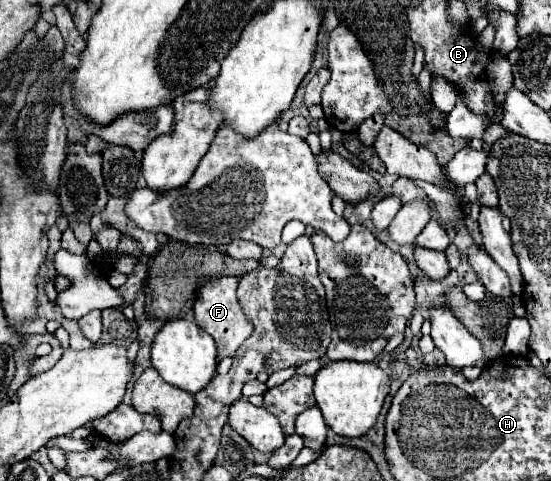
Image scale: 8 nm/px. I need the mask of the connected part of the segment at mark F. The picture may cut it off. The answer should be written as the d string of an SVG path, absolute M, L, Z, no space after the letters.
M225 277L225 279L211 279L209 283L205 283L199 291L199 297L193 305L193 311L195 311L195 321L197 325L207 331L215 343L217 343L217 353L219 353L219 359L223 357L233 357L235 351L241 347L241 343L253 333L253 325L251 325L251 319L241 311L241 305L237 301L237 283L239 279L233 279L233 277Z

